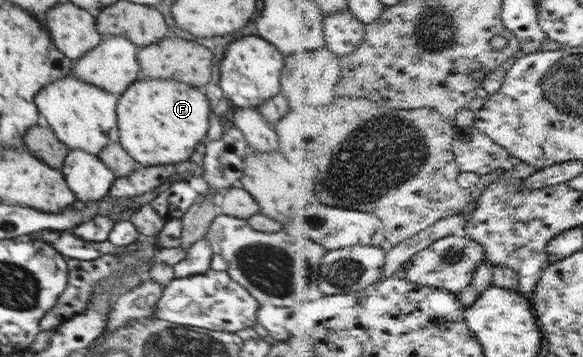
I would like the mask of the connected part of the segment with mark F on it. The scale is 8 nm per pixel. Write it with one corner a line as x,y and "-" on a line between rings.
140,77
119,95
118,134
122,148
144,166
178,164
190,158
194,148
204,142
210,124
210,102
202,92
178,80

